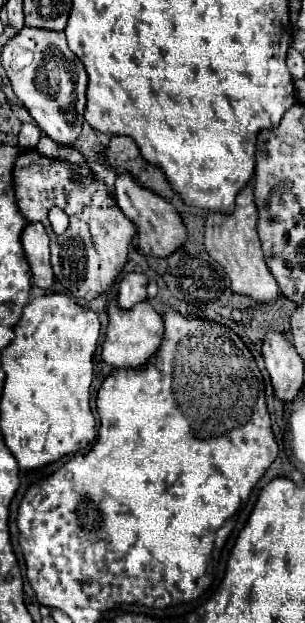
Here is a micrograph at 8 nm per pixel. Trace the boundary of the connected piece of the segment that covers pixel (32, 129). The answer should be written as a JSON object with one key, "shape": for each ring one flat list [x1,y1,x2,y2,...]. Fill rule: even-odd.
{"shape":[[22,123,22,129,18,133,18,147,20,149,32,149,40,141,40,129,32,123]]}

